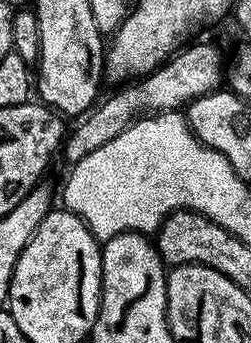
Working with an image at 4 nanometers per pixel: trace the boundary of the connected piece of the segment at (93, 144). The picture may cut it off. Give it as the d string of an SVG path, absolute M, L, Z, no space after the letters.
M193 43L183 46L149 75L126 85L131 87L123 86L118 89L123 91L118 91L107 99L105 96L101 102L81 116L75 122L78 124L69 128L60 151L60 155L67 159L67 164L76 164L88 157L88 153L96 153L100 145L108 145L112 137L120 137L120 133L124 133L124 129L128 129L139 117L151 113L178 111L185 108L193 99L219 90L224 83L224 55L222 59L221 49L213 47L210 43Z

